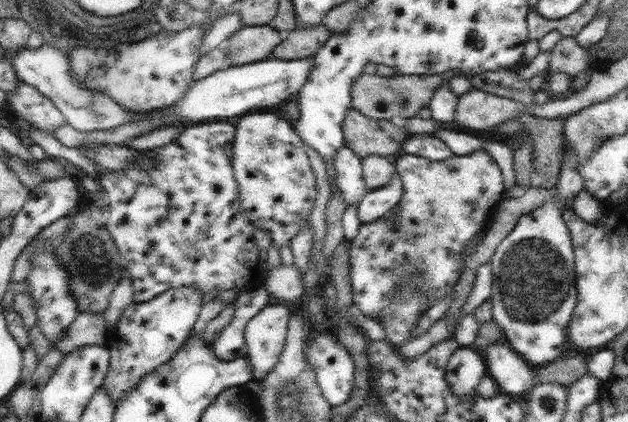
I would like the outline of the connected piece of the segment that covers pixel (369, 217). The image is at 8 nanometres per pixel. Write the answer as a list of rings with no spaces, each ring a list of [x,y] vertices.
[[[394,170],[390,184],[382,186],[382,188],[374,188],[374,190],[366,190],[366,194],[362,196],[362,200],[356,206],[356,214],[358,220],[362,224],[370,224],[378,218],[382,218],[386,212],[390,212],[392,208],[396,208],[396,204],[402,198],[402,180],[400,174]]]

